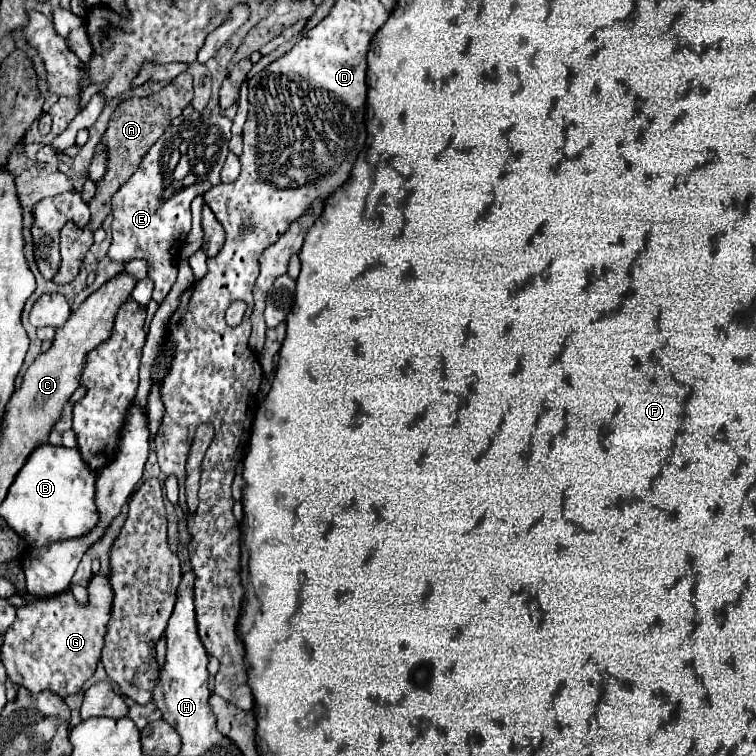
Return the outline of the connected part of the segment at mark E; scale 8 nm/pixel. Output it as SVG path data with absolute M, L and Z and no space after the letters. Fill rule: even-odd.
M211 113L205 119L185 119L179 127L169 127L161 139L149 149L149 153L143 157L139 169L131 175L131 179L113 195L111 201L111 213L113 213L113 243L109 247L109 257L119 263L127 263L131 259L145 259L149 263L149 277L155 283L155 295L153 301L161 303L165 295L169 293L171 285L177 279L177 255L179 245L185 243L189 231L191 231L191 201L197 195L203 195L211 189L211 185L219 185L219 171L225 163L225 157L229 153L229 139L231 139L231 119L225 119L217 113ZM187 155L187 177L177 177L175 169L179 159Z

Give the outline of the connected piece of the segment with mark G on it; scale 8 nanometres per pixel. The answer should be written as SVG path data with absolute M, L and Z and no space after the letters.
M97 575L91 579L87 591L87 605L79 605L75 597L65 591L17 609L17 619L7 629L1 647L1 655L7 657L5 661L13 661L7 675L15 685L31 693L53 691L59 697L67 697L81 691L83 683L95 673L107 633L107 621L111 619L113 587L107 575Z

